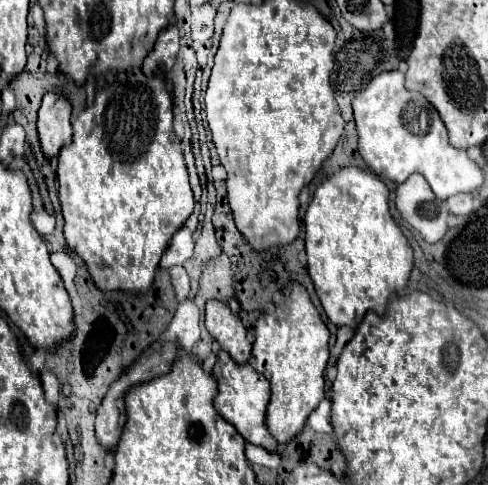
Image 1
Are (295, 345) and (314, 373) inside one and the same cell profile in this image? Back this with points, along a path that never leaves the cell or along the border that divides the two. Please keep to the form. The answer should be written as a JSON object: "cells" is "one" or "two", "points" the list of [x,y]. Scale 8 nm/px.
{"cells":"one","points":[[310,347]]}

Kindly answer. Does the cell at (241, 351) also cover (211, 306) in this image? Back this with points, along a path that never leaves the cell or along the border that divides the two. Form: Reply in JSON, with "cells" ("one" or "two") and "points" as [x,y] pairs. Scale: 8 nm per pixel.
{"cells":"one","points":[[228,343],[224,334]]}

